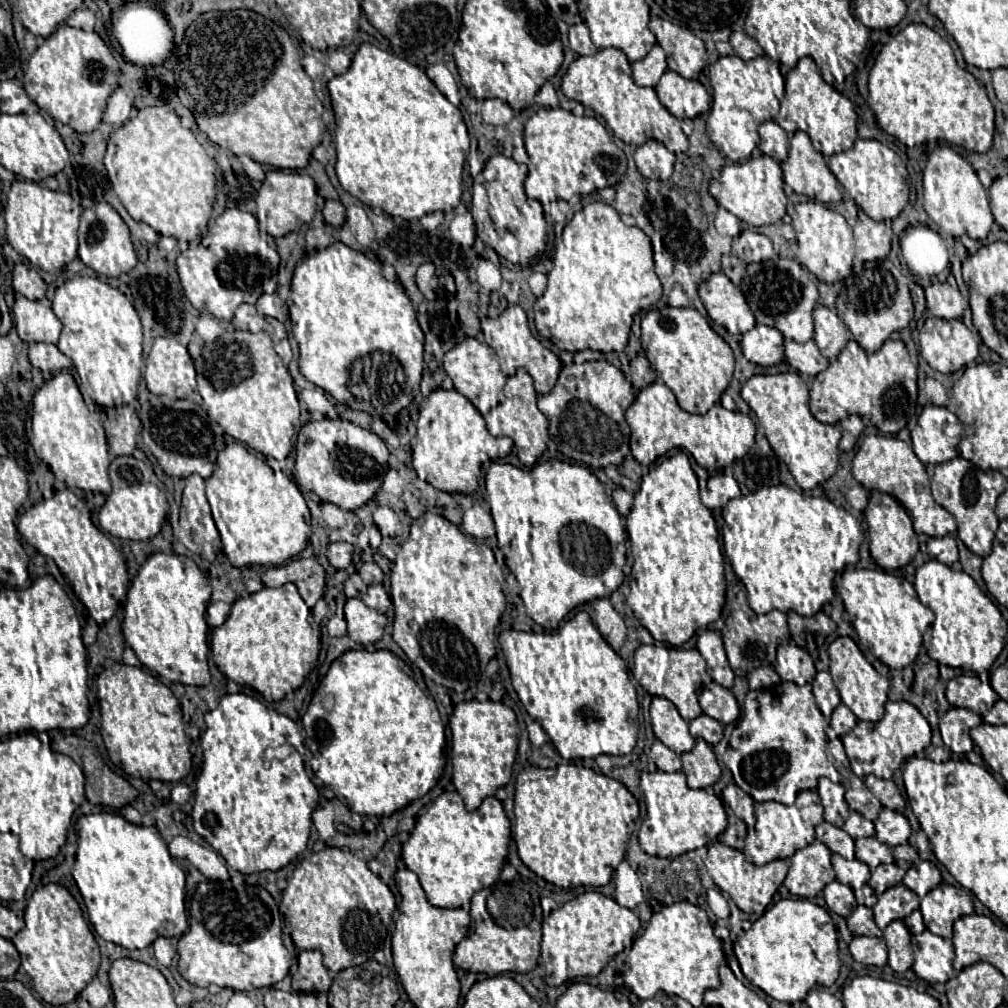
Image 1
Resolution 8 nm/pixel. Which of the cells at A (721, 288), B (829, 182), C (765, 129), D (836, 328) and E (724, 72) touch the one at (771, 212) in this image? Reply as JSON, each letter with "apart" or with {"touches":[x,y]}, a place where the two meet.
{"A":"apart","B":{"touches":[783,181]},"C":{"touches":[772,158]},"D":"apart","E":{"touches":[740,162]}}

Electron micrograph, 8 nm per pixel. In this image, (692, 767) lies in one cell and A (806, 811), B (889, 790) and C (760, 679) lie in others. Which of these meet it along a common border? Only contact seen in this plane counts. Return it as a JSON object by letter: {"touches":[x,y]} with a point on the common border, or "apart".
{"A":"apart","B":"apart","C":"apart"}

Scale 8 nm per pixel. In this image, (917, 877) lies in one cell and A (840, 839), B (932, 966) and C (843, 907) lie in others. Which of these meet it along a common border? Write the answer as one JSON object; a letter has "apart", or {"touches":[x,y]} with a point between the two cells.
{"A":"apart","B":"apart","C":"apart"}

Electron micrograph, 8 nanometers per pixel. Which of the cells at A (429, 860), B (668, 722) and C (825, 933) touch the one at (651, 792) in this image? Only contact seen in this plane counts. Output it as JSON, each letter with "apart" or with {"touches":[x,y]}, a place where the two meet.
{"A":"apart","B":"apart","C":"apart"}

